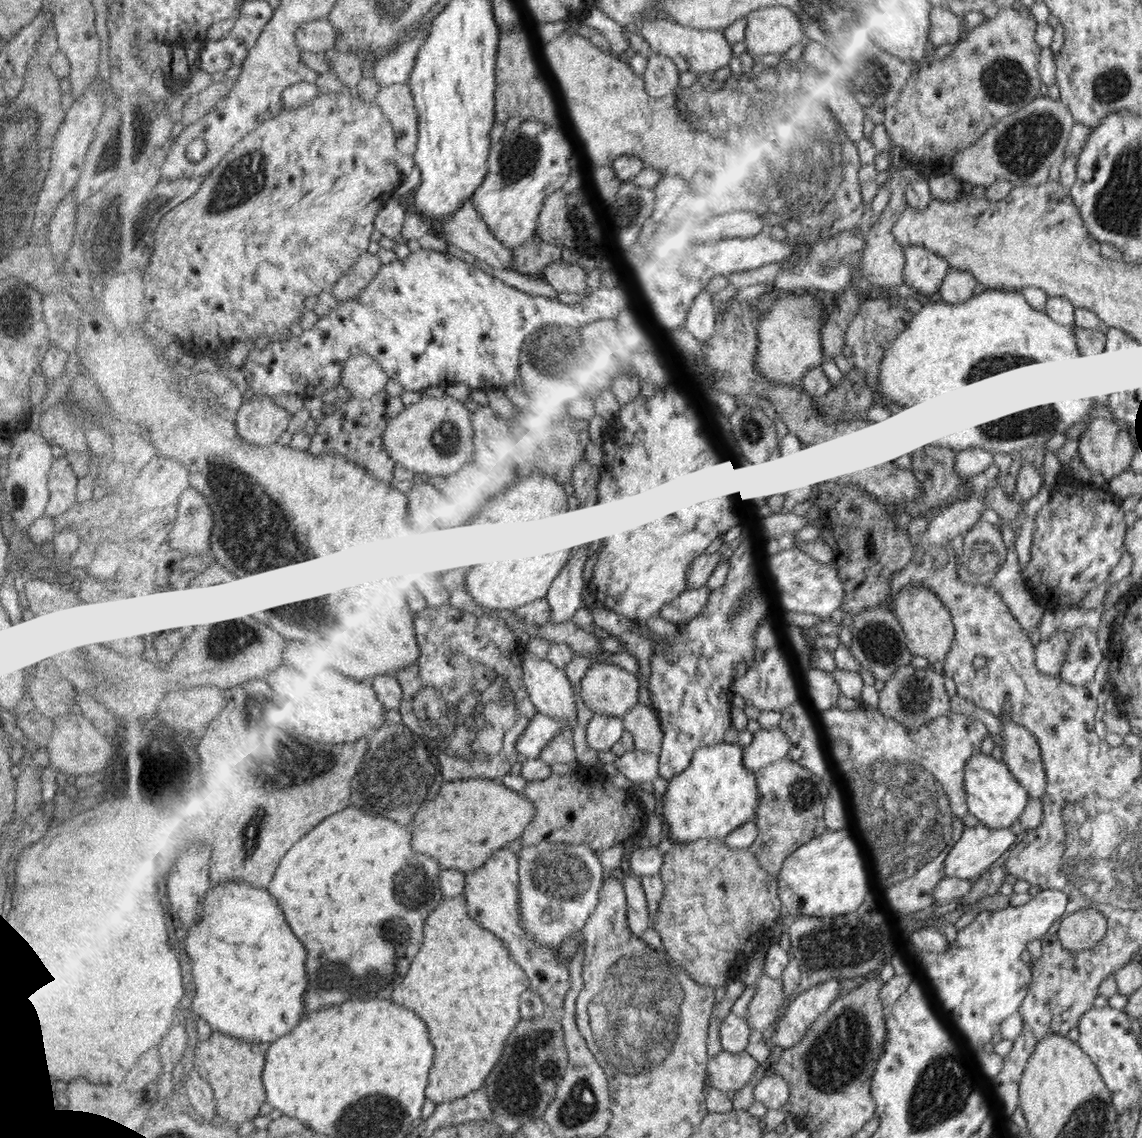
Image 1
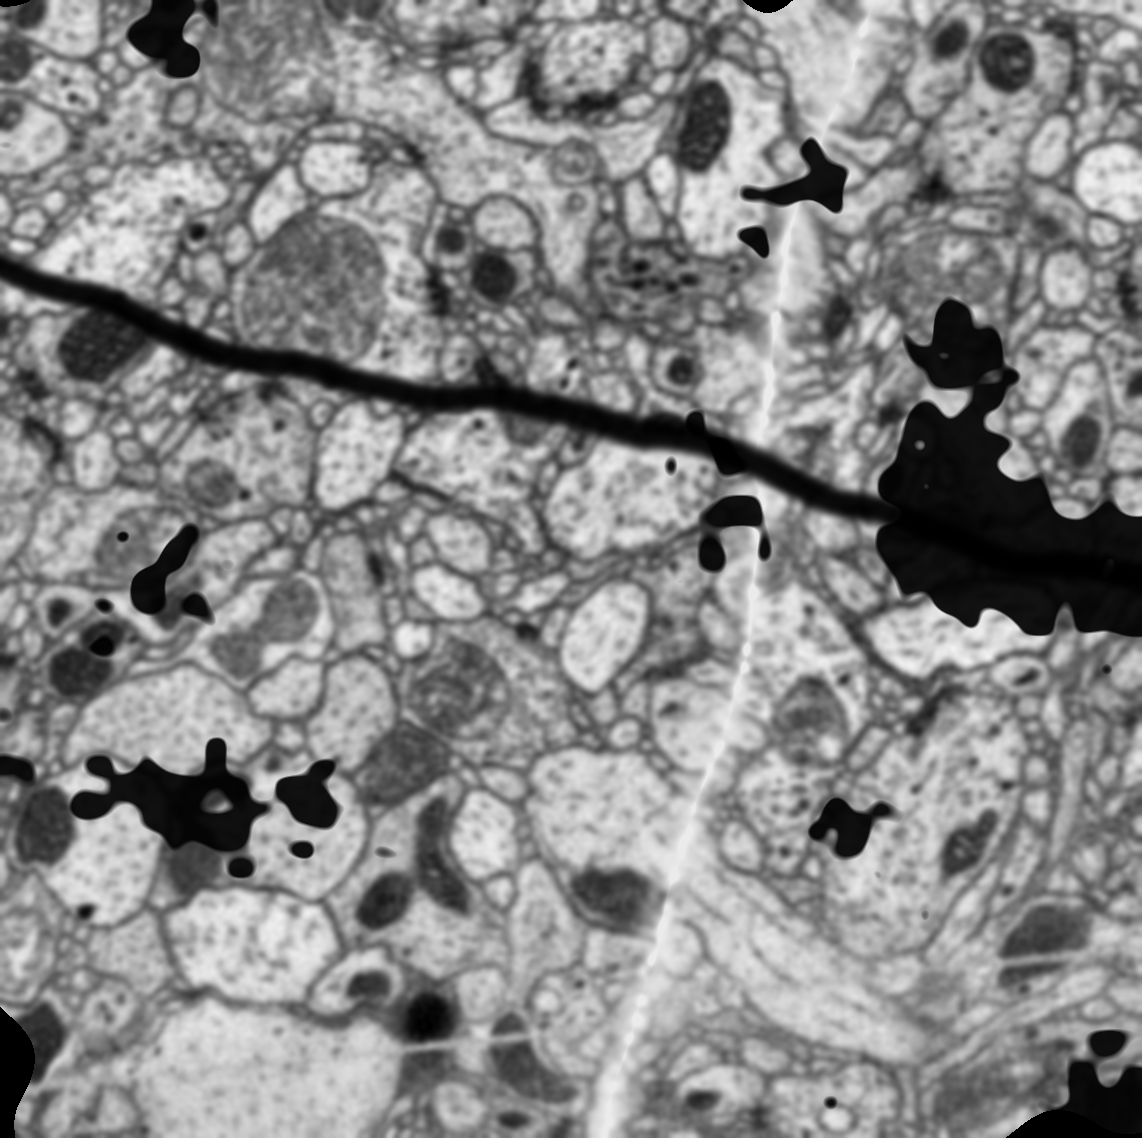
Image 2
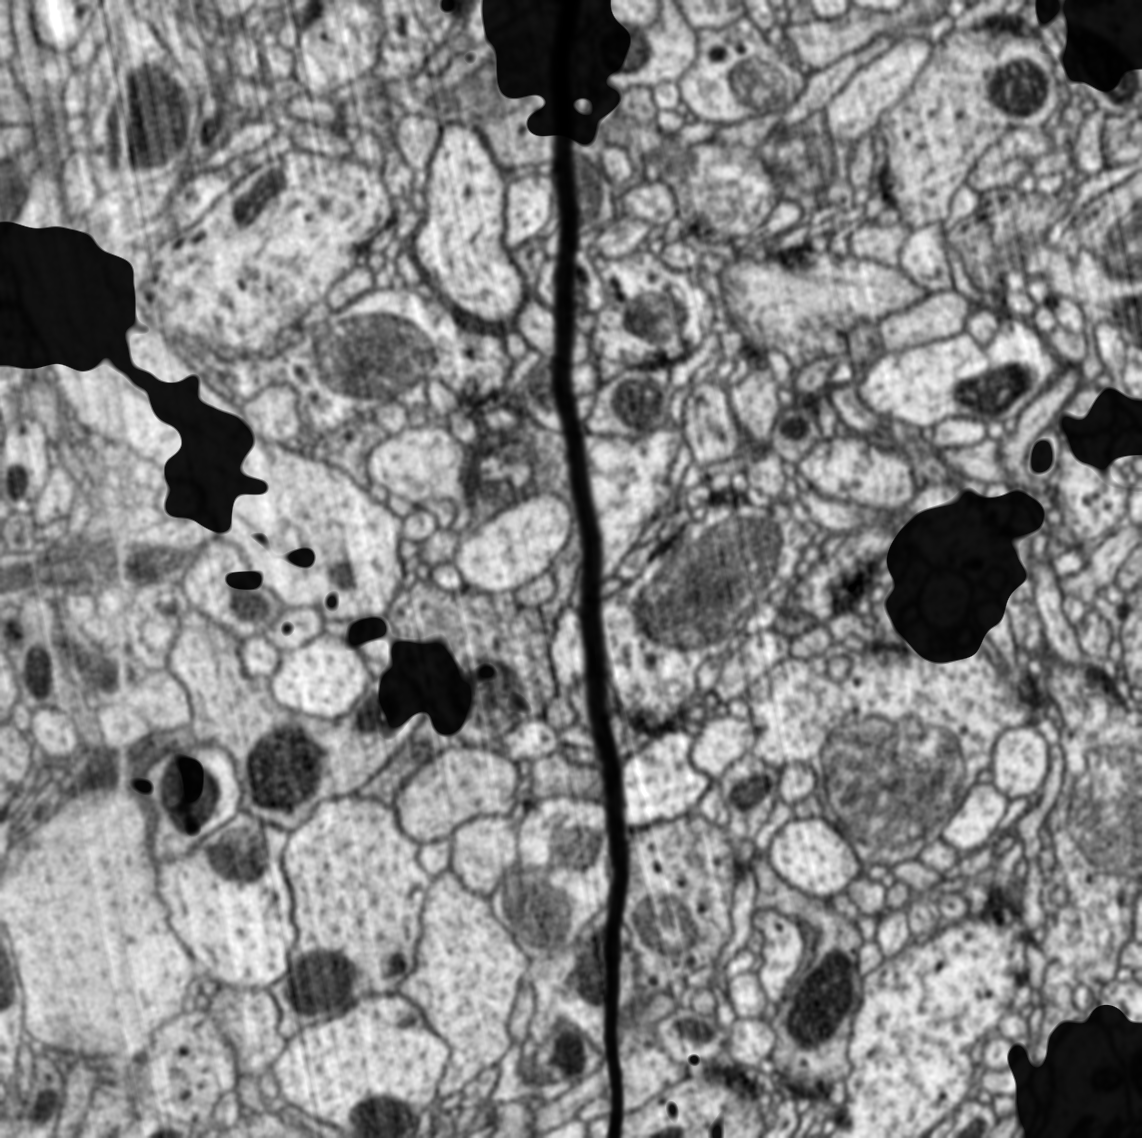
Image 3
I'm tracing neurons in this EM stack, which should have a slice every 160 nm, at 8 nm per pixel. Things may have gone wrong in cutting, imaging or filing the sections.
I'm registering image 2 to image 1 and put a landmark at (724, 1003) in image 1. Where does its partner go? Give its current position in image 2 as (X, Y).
(160, 454)

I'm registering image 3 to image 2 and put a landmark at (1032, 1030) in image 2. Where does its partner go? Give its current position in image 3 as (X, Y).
(53, 162)

